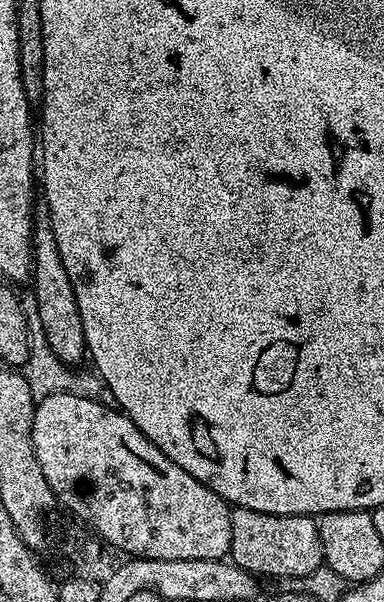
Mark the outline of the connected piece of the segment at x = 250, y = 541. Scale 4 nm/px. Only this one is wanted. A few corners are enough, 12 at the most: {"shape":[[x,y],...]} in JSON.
{"shape":[[233,507],[230,560],[260,578],[324,564],[319,523]]}

